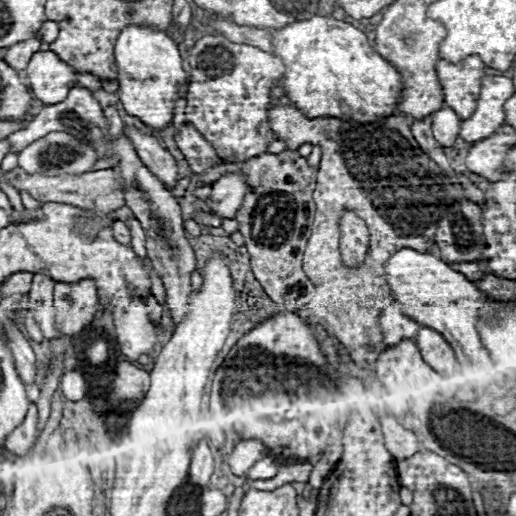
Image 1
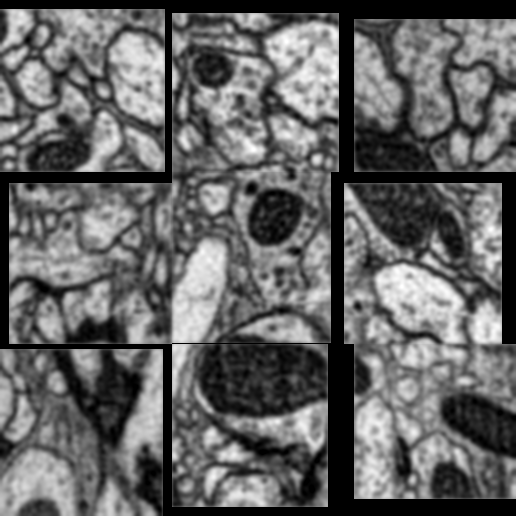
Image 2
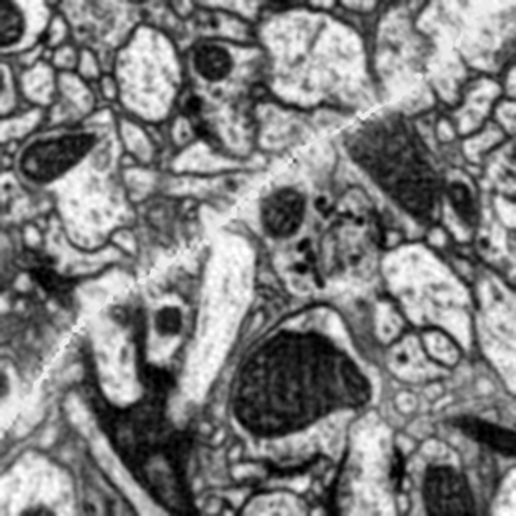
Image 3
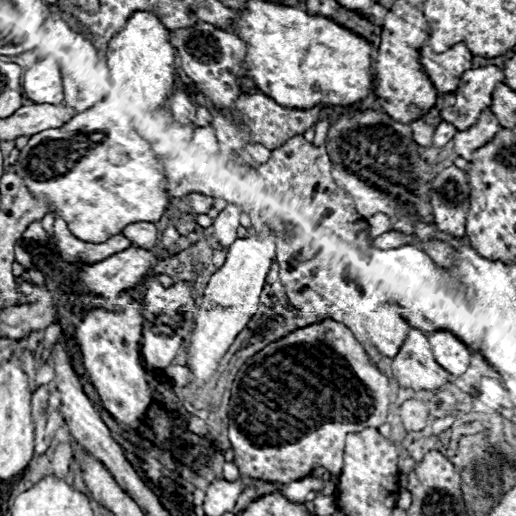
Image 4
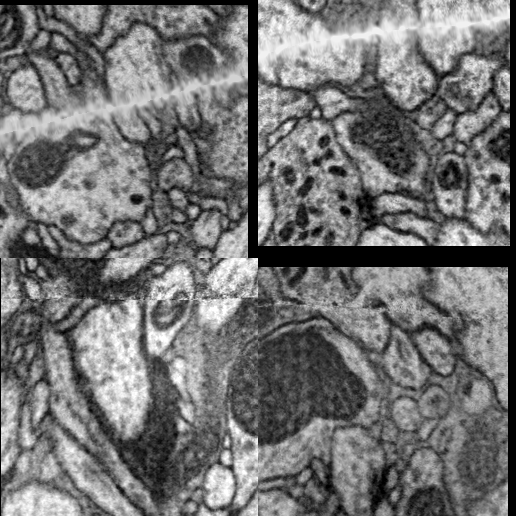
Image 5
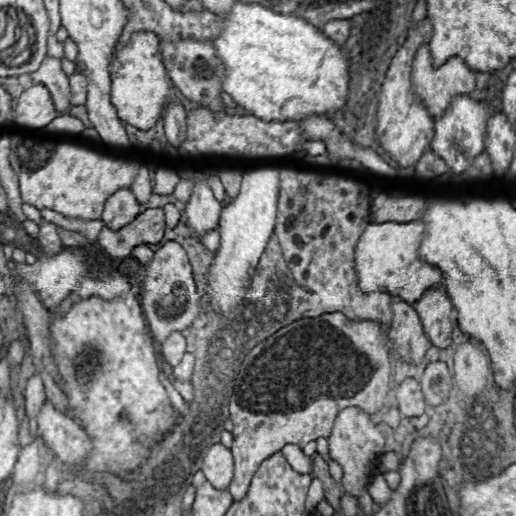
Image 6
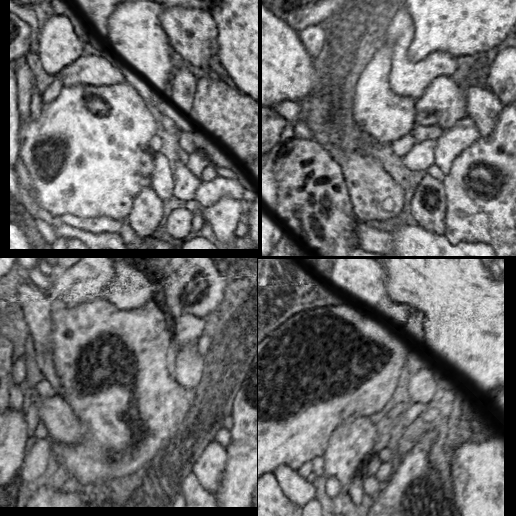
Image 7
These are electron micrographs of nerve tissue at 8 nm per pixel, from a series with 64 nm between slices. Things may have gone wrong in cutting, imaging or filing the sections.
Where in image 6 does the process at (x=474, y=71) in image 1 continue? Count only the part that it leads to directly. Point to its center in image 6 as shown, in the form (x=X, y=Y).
(x=435, y=88)

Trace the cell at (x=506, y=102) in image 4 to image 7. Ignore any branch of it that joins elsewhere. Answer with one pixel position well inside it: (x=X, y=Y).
(x=485, y=109)

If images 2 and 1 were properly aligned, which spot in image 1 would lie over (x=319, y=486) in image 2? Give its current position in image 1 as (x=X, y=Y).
(x=334, y=497)

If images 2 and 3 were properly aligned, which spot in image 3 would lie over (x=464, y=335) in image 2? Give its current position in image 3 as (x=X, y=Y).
(x=473, y=332)

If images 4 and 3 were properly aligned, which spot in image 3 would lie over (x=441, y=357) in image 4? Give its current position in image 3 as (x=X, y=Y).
(x=433, y=351)

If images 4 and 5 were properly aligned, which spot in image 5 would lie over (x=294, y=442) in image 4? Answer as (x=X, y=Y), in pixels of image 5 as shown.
(x=282, y=438)

